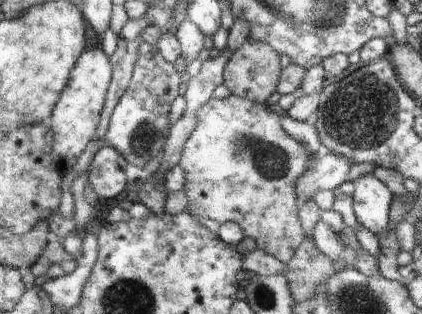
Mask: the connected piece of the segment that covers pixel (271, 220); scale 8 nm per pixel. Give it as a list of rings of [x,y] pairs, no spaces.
[[[230,95],[226,99],[210,97],[198,109],[196,119],[196,127],[184,147],[180,163],[188,177],[186,187],[182,189],[190,199],[188,211],[192,215],[208,217],[220,225],[236,223],[238,227],[242,227],[244,237],[256,241],[258,249],[270,253],[284,265],[290,263],[296,253],[294,249],[298,249],[298,243],[302,241],[296,189],[298,183],[306,177],[308,169],[312,169],[308,163],[308,151],[282,129],[280,117],[276,113],[272,113],[266,105],[252,103],[250,99],[240,99],[236,95]]]

